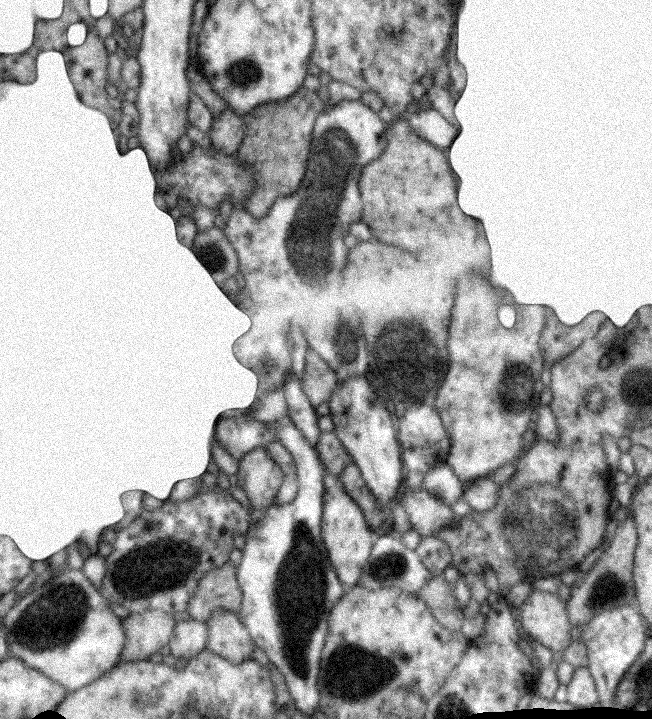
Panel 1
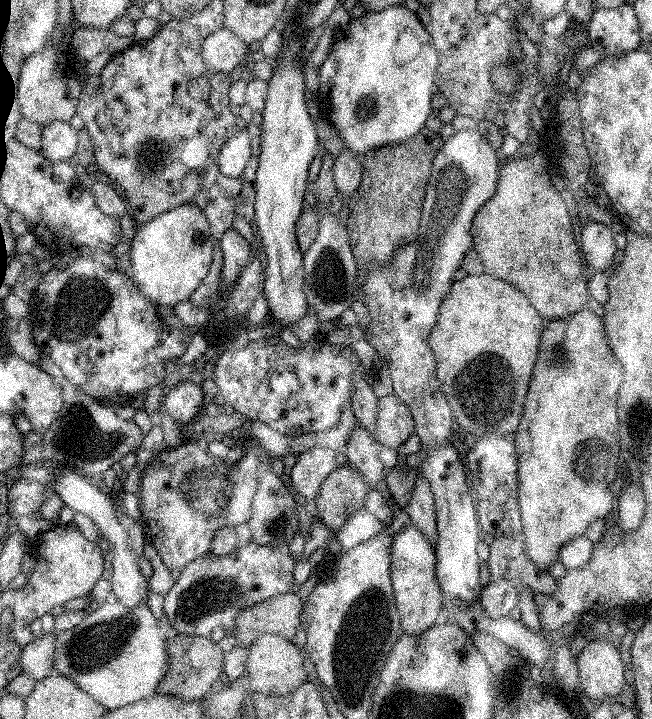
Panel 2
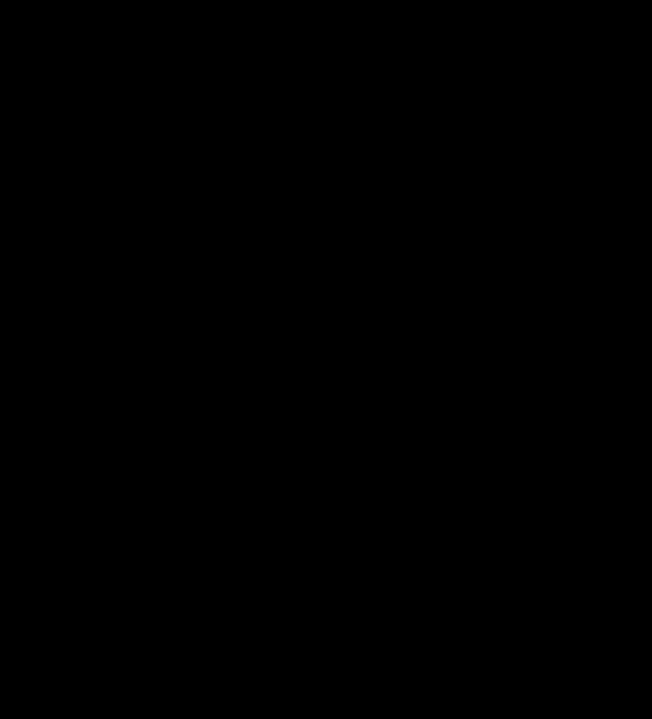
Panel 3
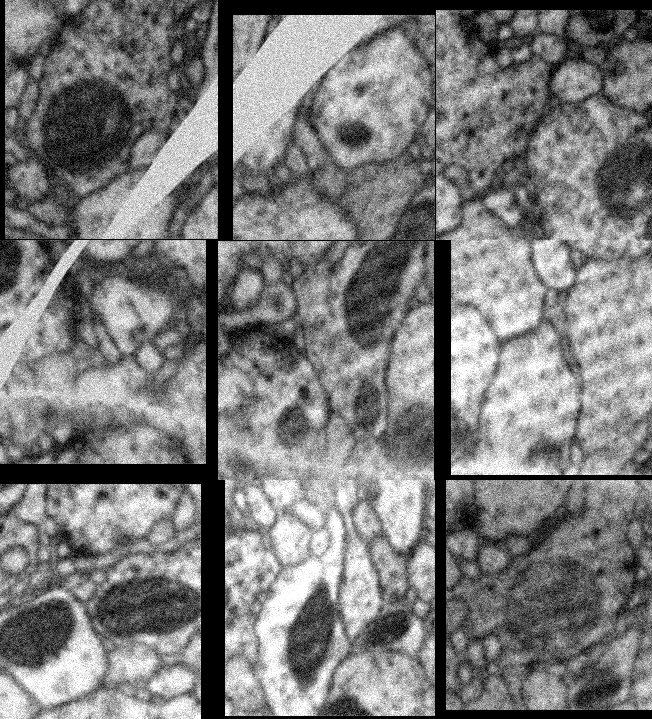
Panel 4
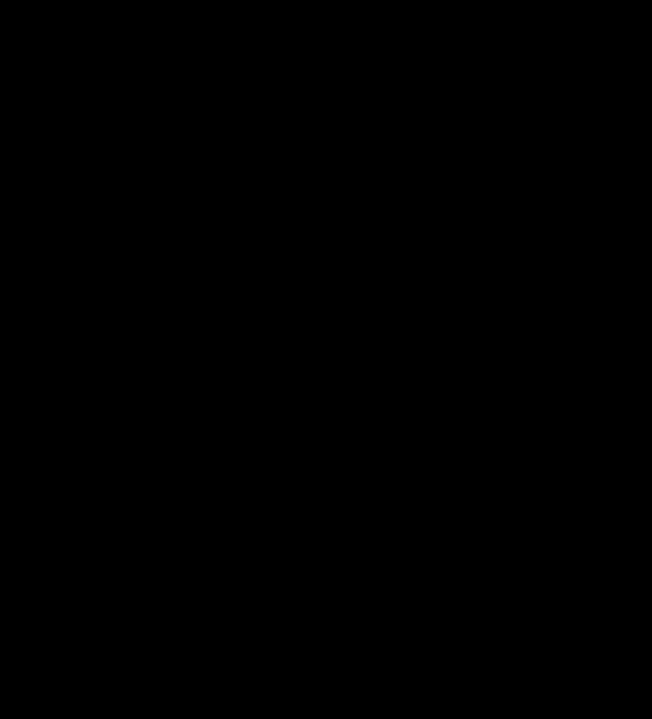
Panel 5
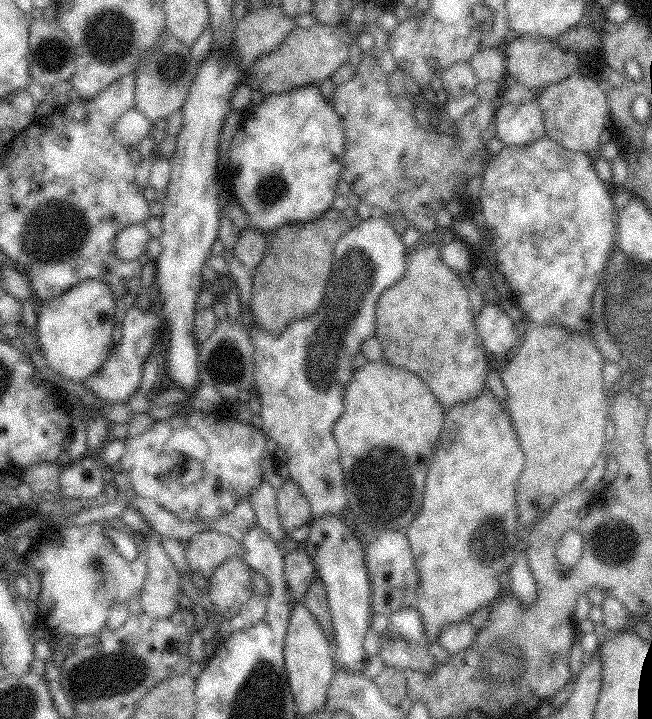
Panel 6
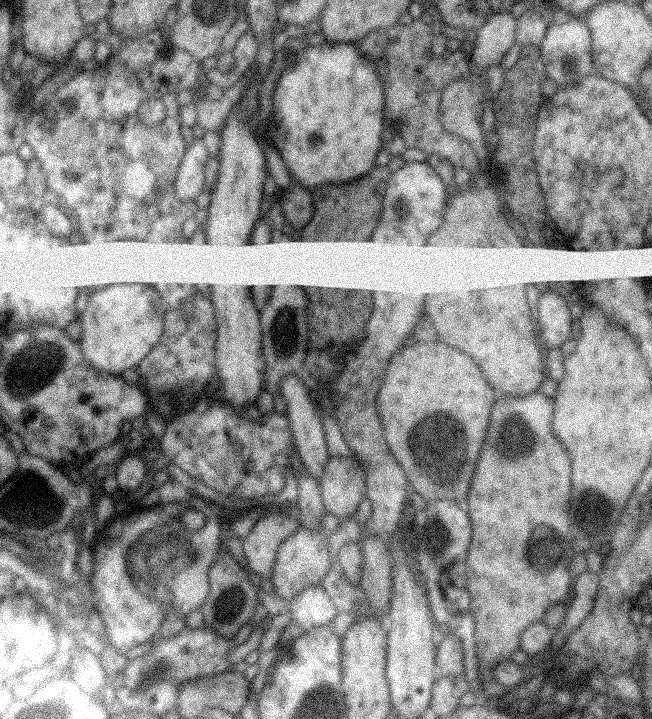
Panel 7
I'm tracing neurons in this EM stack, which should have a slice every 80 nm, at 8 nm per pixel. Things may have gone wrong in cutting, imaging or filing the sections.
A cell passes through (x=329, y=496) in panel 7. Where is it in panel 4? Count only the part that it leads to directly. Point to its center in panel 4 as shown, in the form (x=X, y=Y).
(x=340, y=440)

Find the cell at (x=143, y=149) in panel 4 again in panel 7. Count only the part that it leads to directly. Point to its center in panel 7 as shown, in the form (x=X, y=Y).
(x=188, y=184)

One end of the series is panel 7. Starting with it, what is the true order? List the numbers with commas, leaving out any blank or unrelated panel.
7, 2, 6, 1, 4

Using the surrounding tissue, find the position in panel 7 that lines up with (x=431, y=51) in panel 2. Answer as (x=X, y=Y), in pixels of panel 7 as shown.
(x=385, y=87)

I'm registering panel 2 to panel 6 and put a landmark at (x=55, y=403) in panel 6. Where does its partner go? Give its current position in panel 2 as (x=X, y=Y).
(x=157, y=324)

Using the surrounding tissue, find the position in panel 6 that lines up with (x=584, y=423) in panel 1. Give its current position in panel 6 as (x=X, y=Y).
(x=555, y=572)

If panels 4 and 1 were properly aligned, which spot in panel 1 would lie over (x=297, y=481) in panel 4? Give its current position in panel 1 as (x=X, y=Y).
(x=254, y=428)

